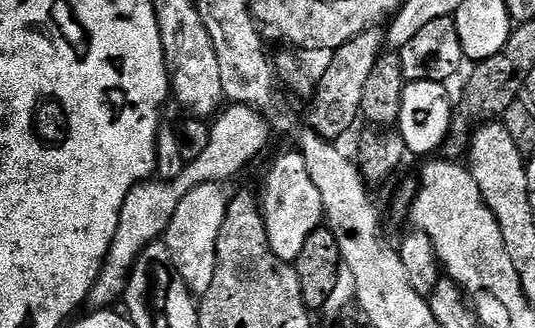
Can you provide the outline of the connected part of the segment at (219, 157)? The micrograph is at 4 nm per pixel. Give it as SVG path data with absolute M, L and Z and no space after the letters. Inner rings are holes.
M228 104L214 118L209 147L205 147L205 151L201 151L197 159L186 162L181 175L177 175L172 181L148 179L133 186L129 195L125 195L113 243L91 288L89 305L92 310L106 310L114 306L111 305L114 301L118 302L122 298L127 289L127 281L131 277L132 267L150 245L156 244L166 234L173 219L173 211L177 211L181 199L185 199L185 195L189 195L193 187L224 183L223 181L229 180L230 177L237 176L266 147L267 129L269 130L268 118L260 110L251 109L247 105Z

